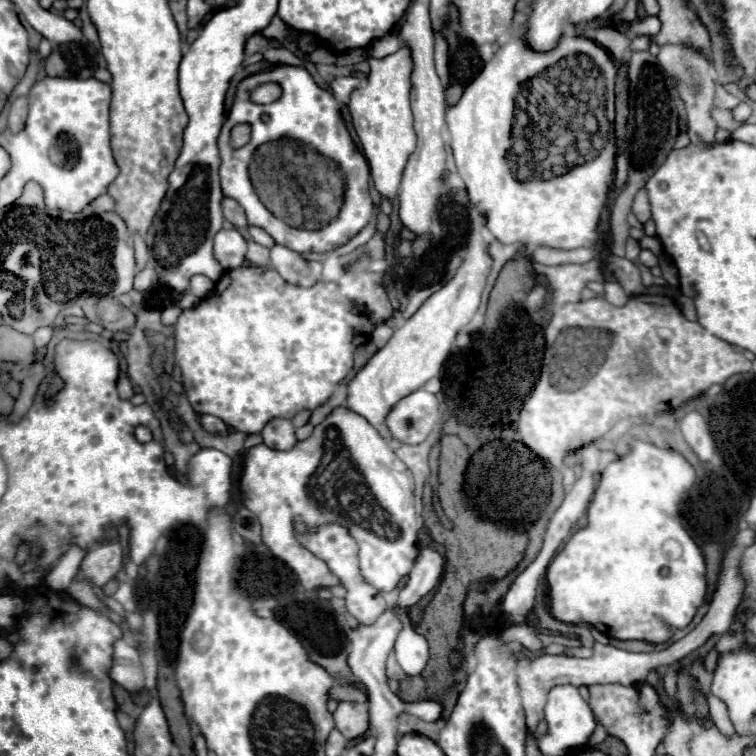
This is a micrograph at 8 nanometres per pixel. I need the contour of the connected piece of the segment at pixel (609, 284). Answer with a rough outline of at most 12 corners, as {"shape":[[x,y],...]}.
{"shape":[[616,281],[604,283],[604,297],[622,307],[628,301],[626,291]]}

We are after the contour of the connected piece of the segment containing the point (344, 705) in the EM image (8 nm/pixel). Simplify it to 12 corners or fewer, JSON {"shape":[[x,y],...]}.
{"shape":[[340,701],[336,729],[346,739],[368,731],[368,703]]}

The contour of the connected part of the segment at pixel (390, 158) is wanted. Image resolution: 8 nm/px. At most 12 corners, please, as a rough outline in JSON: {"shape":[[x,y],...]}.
{"shape":[[408,47],[368,59],[350,115],[374,187],[394,201],[416,149]]}

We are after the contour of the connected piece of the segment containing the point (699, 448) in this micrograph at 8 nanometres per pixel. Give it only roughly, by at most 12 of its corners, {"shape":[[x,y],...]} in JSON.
{"shape":[[698,413],[680,423],[682,435],[700,461],[710,461],[716,447]]}

